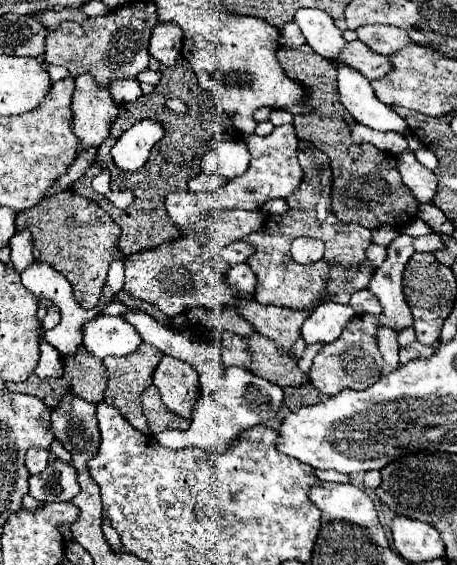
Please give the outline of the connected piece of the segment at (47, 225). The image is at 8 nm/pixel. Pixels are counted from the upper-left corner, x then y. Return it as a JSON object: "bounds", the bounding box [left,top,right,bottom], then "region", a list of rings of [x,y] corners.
{"bounds":[17,190,121,308],"region":[[[67,190],[53,198],[41,200],[29,212],[21,212],[17,216],[17,228],[23,230],[27,226],[33,226],[35,260],[51,264],[51,268],[57,268],[61,274],[65,274],[73,286],[75,300],[83,308],[95,308],[105,286],[109,264],[121,258],[117,252],[117,224],[113,224],[113,220],[97,204]]]}

